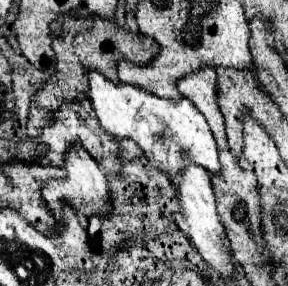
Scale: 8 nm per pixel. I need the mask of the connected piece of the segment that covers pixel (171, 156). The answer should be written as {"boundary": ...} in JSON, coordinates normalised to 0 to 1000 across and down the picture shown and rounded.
{"boundary":[[[313,252],[313,357],[319,378],[347,420],[347,441],[368,455],[368,469],[389,490],[451,483],[479,503],[479,517],[500,531],[500,545],[535,573],[542,594],[576,608],[590,629],[611,629],[639,587],[632,552],[660,545],[660,559],[729,608],[764,608],[764,566],[757,566],[757,517],[750,490],[736,476],[736,455],[715,427],[715,413],[667,371],[653,343],[632,343],[618,357],[590,357],[549,336],[528,336],[521,322],[500,322],[493,308],[465,308],[444,294],[396,294],[368,280],[347,252]]]}

